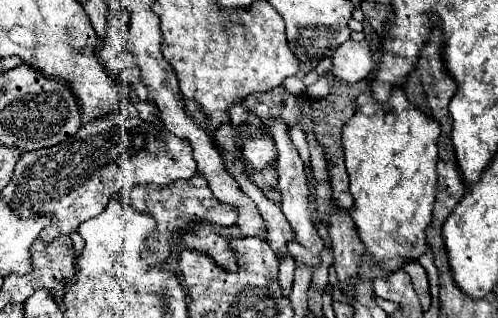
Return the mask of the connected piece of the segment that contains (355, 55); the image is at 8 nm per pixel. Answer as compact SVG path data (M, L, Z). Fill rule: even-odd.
M345 41L333 55L331 73L347 83L357 83L369 77L373 65L375 63L371 57L371 49L365 41Z

